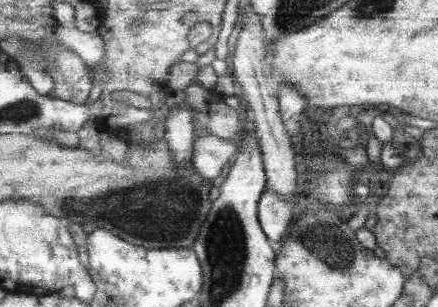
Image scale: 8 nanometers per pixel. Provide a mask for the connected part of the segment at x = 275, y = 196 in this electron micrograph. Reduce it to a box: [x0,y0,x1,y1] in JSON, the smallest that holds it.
[259,190,295,249]

